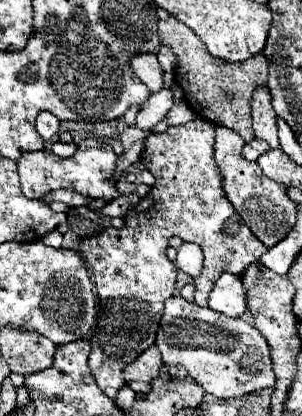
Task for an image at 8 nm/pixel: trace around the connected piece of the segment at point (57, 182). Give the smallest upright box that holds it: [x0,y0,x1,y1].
[17,138,121,202]

